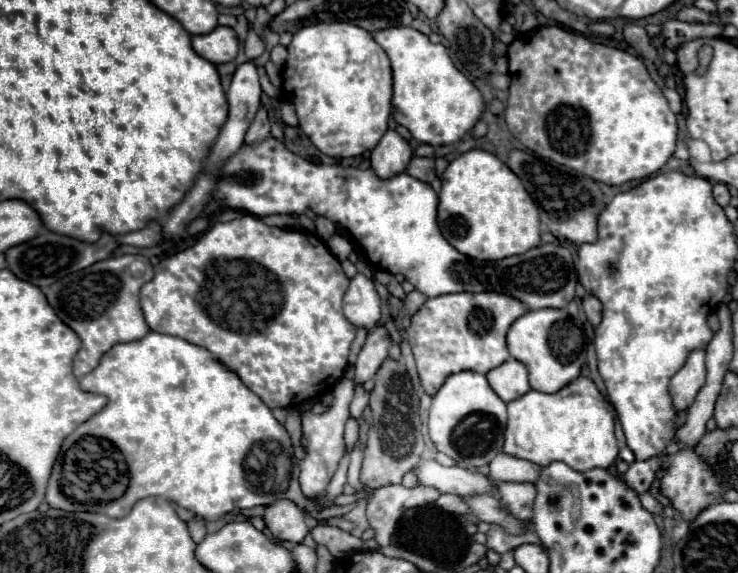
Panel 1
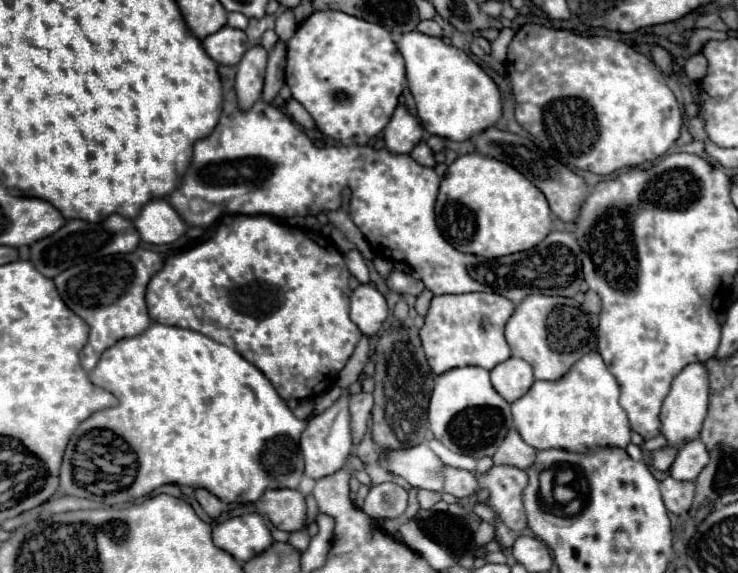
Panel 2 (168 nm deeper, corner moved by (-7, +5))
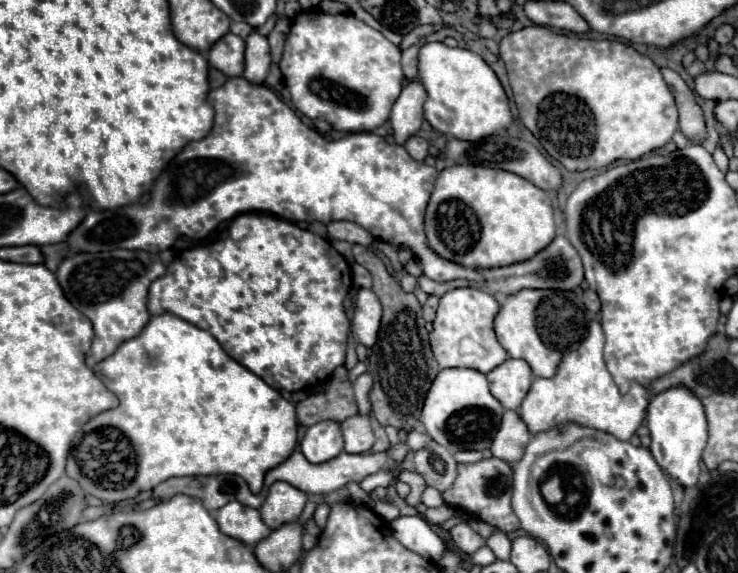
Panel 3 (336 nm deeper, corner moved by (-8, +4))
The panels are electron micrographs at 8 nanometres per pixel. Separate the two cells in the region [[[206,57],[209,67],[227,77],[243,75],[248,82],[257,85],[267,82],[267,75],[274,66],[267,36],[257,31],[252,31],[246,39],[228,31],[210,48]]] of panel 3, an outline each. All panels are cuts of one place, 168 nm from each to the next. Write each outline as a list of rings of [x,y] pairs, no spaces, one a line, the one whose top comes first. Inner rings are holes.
[[[228,31],[206,53],[209,67],[227,77],[240,77],[245,69],[245,39]]]
[[[252,31],[245,39],[245,69],[243,78],[253,84],[267,82],[267,75],[273,68],[271,50],[267,36]]]

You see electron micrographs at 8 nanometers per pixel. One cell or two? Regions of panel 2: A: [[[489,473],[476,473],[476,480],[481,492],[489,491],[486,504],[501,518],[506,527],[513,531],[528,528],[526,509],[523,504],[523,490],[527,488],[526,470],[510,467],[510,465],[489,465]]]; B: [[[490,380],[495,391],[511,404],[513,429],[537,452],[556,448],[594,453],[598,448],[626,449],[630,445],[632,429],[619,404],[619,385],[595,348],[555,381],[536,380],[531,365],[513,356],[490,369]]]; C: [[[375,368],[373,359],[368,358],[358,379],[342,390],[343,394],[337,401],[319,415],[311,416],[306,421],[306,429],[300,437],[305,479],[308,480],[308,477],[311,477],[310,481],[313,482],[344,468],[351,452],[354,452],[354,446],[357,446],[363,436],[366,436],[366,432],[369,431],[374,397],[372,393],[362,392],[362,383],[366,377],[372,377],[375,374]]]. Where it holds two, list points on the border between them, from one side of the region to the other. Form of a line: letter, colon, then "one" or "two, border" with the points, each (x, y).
A: one
B: two, border (536, 380), (520, 397), (510, 403)
C: two, border (362, 392), (354, 394), (347, 401), (350, 412), (351, 440), (354, 445)

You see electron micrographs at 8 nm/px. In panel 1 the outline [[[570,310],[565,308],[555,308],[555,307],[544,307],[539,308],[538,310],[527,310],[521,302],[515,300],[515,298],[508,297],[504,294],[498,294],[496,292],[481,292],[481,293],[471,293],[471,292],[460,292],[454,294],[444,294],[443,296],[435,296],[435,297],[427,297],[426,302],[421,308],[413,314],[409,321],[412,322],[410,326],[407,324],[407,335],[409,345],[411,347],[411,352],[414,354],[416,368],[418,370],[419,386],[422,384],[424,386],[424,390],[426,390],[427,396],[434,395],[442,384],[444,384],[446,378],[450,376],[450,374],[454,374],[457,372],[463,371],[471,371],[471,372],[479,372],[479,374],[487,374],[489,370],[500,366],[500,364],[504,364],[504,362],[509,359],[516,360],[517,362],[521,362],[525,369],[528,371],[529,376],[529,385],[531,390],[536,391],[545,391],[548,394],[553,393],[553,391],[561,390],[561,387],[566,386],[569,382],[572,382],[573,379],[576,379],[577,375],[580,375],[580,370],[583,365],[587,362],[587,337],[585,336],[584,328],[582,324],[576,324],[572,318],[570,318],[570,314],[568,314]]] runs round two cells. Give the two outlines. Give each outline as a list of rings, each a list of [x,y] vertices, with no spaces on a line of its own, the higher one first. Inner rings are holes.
[[[460,292],[432,298],[427,297],[424,305],[409,318],[412,324],[406,326],[407,338],[418,370],[419,386],[421,384],[424,386],[424,390],[428,392],[427,396],[429,397],[440,389],[440,386],[444,384],[450,374],[463,371],[487,374],[489,370],[504,364],[511,359],[505,346],[505,335],[514,320],[517,320],[525,312],[527,312],[527,309],[521,305],[521,302],[496,292]]]
[[[544,307],[527,310],[514,320],[505,335],[505,346],[511,359],[521,362],[528,371],[531,390],[545,391],[548,394],[561,390],[577,375],[587,362],[587,337],[582,324],[576,324],[565,308]]]

